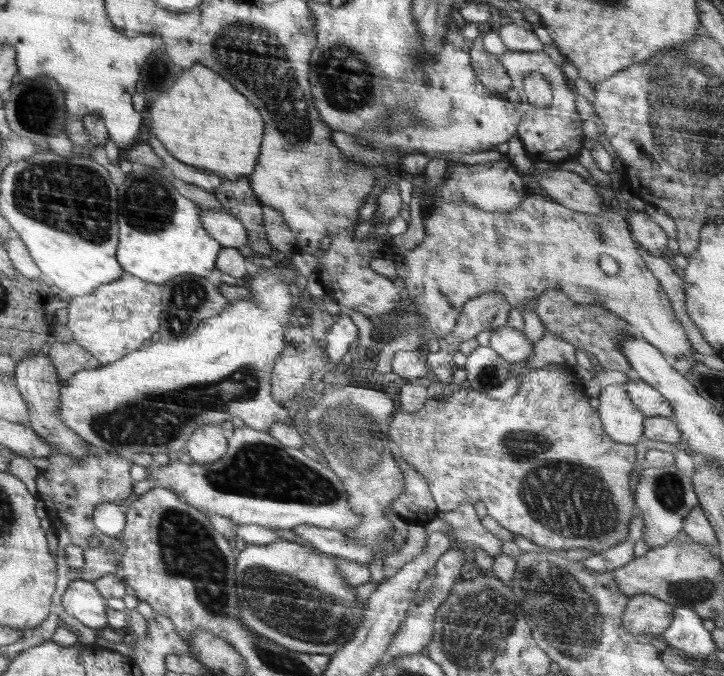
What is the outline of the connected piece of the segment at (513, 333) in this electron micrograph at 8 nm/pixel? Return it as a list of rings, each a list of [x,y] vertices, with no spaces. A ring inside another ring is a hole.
[[[507,324],[491,331],[489,345],[508,363],[520,363],[534,354],[534,342],[527,340],[523,330],[516,330]]]

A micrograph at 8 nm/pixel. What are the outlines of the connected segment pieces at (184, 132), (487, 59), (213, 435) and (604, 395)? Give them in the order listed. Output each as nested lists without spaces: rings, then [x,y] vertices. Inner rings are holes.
[[[196,64],[186,70],[174,86],[152,104],[150,112],[156,138],[176,160],[200,170],[210,168],[204,171],[228,180],[248,178],[254,172],[264,134],[262,116],[240,92],[210,68]]]
[[[485,29],[480,36],[476,36],[471,43],[469,55],[471,65],[474,69],[476,78],[490,91],[501,92],[506,95],[510,90],[511,78],[508,76],[506,69],[501,65],[499,57],[488,53],[484,49],[482,38]]]
[[[206,424],[186,441],[185,451],[200,464],[219,461],[227,451],[227,432],[220,425]]]
[[[624,386],[604,387],[598,400],[597,411],[606,436],[618,443],[636,445],[644,434],[646,417],[634,407]]]

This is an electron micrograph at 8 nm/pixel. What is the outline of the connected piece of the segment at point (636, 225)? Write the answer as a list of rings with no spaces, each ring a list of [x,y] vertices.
[[[634,211],[627,225],[629,226],[631,237],[638,246],[646,249],[654,256],[663,256],[668,253],[667,240],[669,238],[658,223],[644,211]]]

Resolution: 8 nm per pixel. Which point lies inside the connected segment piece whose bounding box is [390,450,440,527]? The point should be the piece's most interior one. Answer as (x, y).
(416, 506)

